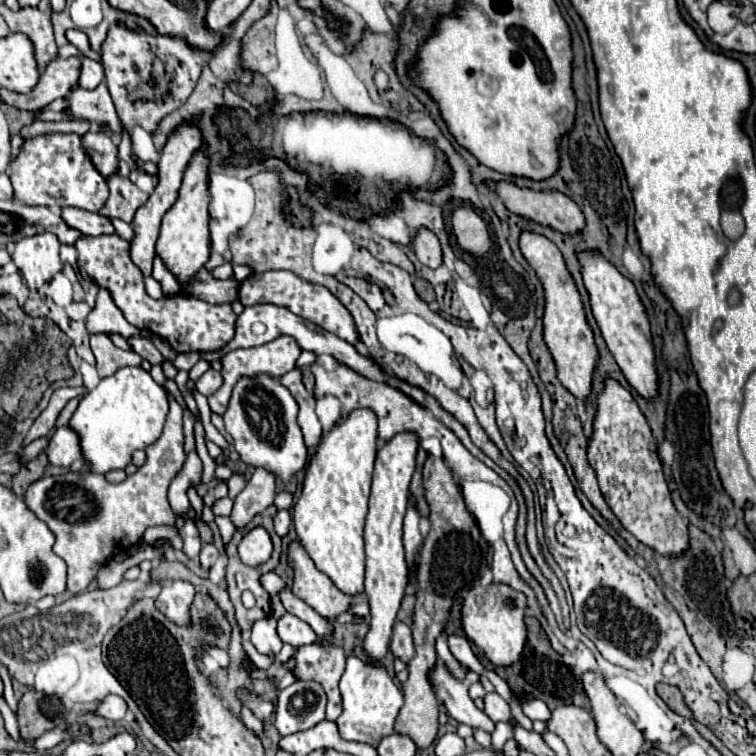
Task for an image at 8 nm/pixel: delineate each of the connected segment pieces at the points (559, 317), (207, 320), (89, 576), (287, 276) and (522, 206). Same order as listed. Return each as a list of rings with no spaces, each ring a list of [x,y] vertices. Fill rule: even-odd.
[[[521,233],[519,247],[521,247],[523,257],[537,271],[537,277],[541,279],[541,283],[545,287],[547,305],[545,305],[545,315],[543,315],[543,325],[545,325],[543,335],[545,335],[545,341],[547,341],[547,347],[549,347],[553,359],[555,359],[559,381],[577,399],[585,401],[591,395],[593,373],[599,363],[599,349],[595,345],[593,331],[587,323],[583,299],[577,291],[577,285],[575,285],[571,273],[567,271],[561,251],[547,237],[535,235],[535,233]]]
[[[99,235],[99,237],[85,237],[75,243],[79,251],[79,267],[103,289],[107,289],[123,311],[125,319],[139,329],[147,329],[149,333],[161,337],[175,349],[177,353],[210,352],[221,349],[221,343],[229,343],[235,335],[235,319],[237,315],[231,311],[229,303],[211,305],[203,299],[193,295],[177,293],[165,295],[161,299],[153,299],[145,293],[143,273],[131,261],[129,255],[129,241],[121,239],[119,235]]]
[[[169,395],[169,413],[163,435],[147,447],[147,461],[121,483],[109,483],[99,473],[65,473],[57,477],[41,477],[29,485],[27,507],[47,523],[57,541],[53,551],[67,563],[67,589],[71,593],[85,591],[97,577],[101,565],[115,555],[127,553],[141,539],[145,529],[165,525],[175,527],[175,513],[167,499],[171,481],[179,475],[187,461],[183,449],[183,409]]]
[[[267,271],[261,275],[249,275],[241,285],[239,285],[239,301],[245,307],[253,307],[253,305],[263,305],[263,303],[273,303],[283,307],[281,303],[285,303],[285,307],[297,315],[303,315],[309,323],[331,331],[335,335],[339,335],[341,339],[355,343],[357,337],[357,329],[353,327],[353,319],[349,319],[349,311],[345,311],[345,307],[341,307],[341,303],[331,295],[329,289],[321,287],[321,285],[313,285],[307,283],[303,279],[299,279],[297,275],[293,275],[291,271]]]
[[[489,183],[491,189],[497,191],[497,195],[501,197],[501,201],[505,203],[505,207],[529,221],[535,221],[543,227],[551,227],[563,235],[575,235],[585,227],[585,215],[583,211],[577,207],[577,203],[573,203],[567,195],[561,195],[559,191],[549,191],[549,193],[539,193],[539,191],[531,191],[531,189],[519,189],[511,183]]]

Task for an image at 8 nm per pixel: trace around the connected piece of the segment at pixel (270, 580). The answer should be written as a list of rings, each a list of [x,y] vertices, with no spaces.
[[[275,571],[263,573],[263,575],[259,577],[259,581],[261,581],[261,587],[263,587],[267,593],[271,593],[271,595],[277,595],[277,593],[281,591],[281,587],[283,587],[283,581],[281,581],[281,577],[279,577]]]

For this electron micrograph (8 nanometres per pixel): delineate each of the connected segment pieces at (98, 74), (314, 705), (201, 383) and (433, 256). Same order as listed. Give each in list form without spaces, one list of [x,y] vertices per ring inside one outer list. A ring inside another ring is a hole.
[[[83,57],[83,65],[81,65],[81,77],[79,77],[79,85],[85,89],[95,89],[101,81],[105,79],[105,69],[99,61],[93,61],[89,57]]]
[[[295,681],[279,691],[275,725],[281,735],[305,731],[325,719],[327,695],[317,681]]]
[[[209,369],[203,377],[199,377],[199,379],[195,381],[195,389],[197,389],[199,393],[203,393],[205,397],[213,395],[221,385],[223,385],[223,377],[221,377],[221,373],[215,371],[215,369]]]
[[[421,229],[415,237],[415,243],[413,243],[413,251],[417,255],[417,259],[431,267],[431,269],[437,269],[441,263],[443,263],[443,255],[441,255],[441,247],[439,247],[439,239],[427,231],[427,229]]]

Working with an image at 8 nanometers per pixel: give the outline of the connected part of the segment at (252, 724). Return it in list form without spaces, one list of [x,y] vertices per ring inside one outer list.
[[[243,709],[243,723],[251,729],[251,731],[257,731],[257,733],[263,733],[263,723],[249,711],[249,709]]]

